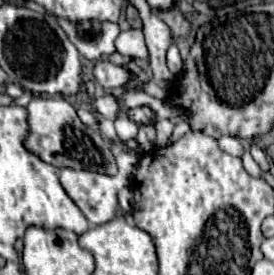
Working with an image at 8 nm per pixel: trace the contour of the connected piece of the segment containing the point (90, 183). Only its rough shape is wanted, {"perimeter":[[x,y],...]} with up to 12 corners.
{"perimeter":[[117,153],[117,177],[61,169],[61,185],[91,225],[111,221],[137,157]]}

